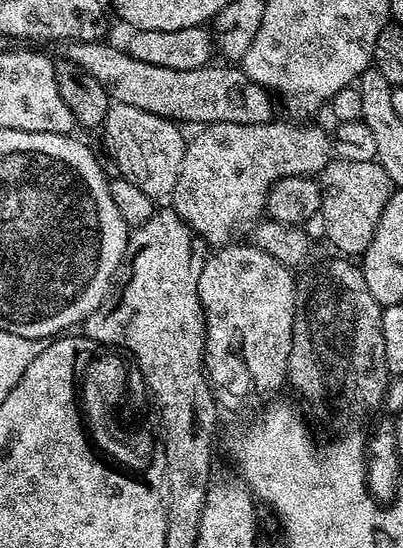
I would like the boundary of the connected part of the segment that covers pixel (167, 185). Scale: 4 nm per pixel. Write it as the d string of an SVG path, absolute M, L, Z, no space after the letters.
M127 104L110 105L103 133L113 158L117 161L116 173L131 180L135 188L147 192L154 200L168 199L179 180L179 168L183 168L183 156L187 145L186 135L181 135L182 127L171 118L161 118L141 108Z

